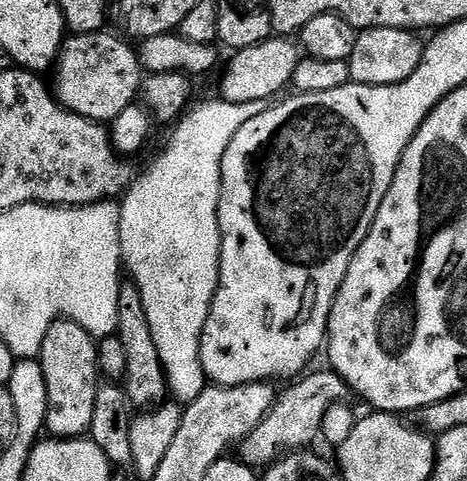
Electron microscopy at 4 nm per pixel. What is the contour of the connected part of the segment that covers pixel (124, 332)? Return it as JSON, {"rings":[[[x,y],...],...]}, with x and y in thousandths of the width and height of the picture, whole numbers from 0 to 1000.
{"rings":[[[270,584],[253,601],[253,684],[248,701],[266,717],[266,742],[274,748],[266,802],[289,857],[319,859],[345,846],[360,830],[355,771],[347,765],[343,734],[334,734],[334,709],[325,709],[325,684],[317,684],[317,659],[308,651],[308,626],[285,586]]]}

